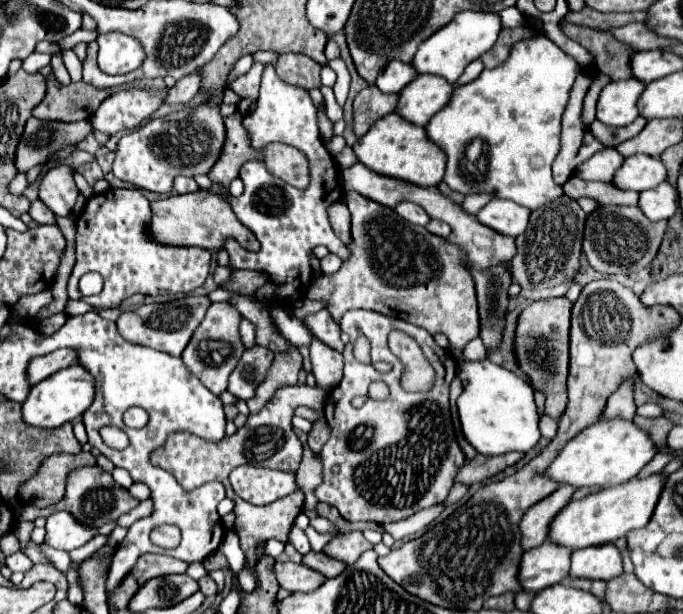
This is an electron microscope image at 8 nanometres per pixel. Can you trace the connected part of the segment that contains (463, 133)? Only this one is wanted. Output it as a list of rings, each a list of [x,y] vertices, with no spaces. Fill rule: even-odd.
[[[536,37],[528,39],[528,43],[516,43],[516,47],[512,47],[512,55],[500,67],[486,69],[476,81],[454,87],[450,103],[426,125],[428,139],[448,157],[444,175],[446,185],[462,195],[484,191],[494,199],[510,199],[530,211],[562,197],[564,189],[554,183],[550,167],[560,147],[560,119],[568,103],[568,91],[580,71],[582,67],[556,43],[548,37]]]

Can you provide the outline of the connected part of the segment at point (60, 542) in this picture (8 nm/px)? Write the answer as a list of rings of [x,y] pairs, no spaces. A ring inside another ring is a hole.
[[[60,511],[60,513],[54,513],[46,519],[46,539],[44,539],[44,543],[48,547],[54,547],[54,549],[72,551],[76,547],[82,547],[90,537],[94,537],[98,533],[108,535],[114,527],[116,527],[116,523],[108,523],[100,529],[90,529],[90,527],[76,523],[66,511]]]

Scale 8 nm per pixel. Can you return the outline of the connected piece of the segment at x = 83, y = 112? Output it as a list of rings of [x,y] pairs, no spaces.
[[[54,73],[46,77],[46,97],[34,107],[32,115],[48,121],[80,121],[90,119],[100,103],[112,95],[112,91],[98,89],[84,81],[62,85]]]

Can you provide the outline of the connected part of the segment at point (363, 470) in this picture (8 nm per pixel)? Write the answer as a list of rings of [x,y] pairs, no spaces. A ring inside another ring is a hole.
[[[352,309],[352,311],[348,311],[348,313],[342,317],[340,327],[342,327],[342,331],[344,331],[344,333],[348,333],[348,335],[350,335],[350,343],[348,343],[348,345],[346,345],[346,349],[344,349],[344,377],[342,377],[342,381],[340,381],[340,383],[338,383],[338,385],[330,391],[328,401],[326,401],[326,407],[324,407],[324,415],[326,415],[326,419],[328,419],[330,427],[332,427],[332,435],[330,435],[328,443],[322,447],[322,451],[320,451],[320,455],[318,455],[318,457],[320,457],[320,461],[322,461],[322,479],[324,479],[324,481],[322,481],[322,485],[320,485],[320,487],[316,487],[316,489],[314,489],[314,495],[316,495],[316,499],[318,499],[318,501],[322,501],[322,503],[328,503],[328,505],[336,507],[336,509],[340,511],[340,515],[342,515],[346,521],[376,521],[376,523],[390,523],[390,521],[408,519],[410,515],[414,515],[414,513],[416,513],[416,511],[420,511],[420,509],[432,507],[432,505],[436,505],[436,503],[442,503],[442,501],[446,499],[446,495],[448,495],[450,487],[452,487],[452,481],[454,481],[456,471],[458,471],[458,469],[460,469],[460,465],[464,463],[464,455],[462,455],[462,451],[460,451],[460,447],[458,447],[458,443],[456,443],[454,431],[452,431],[452,419],[450,419],[450,407],[448,407],[448,387],[450,387],[452,379],[456,377],[456,367],[458,367],[458,363],[456,363],[456,359],[454,359],[454,357],[448,357],[448,351],[446,351],[446,349],[440,349],[440,347],[438,347],[438,351],[436,351],[436,341],[434,341],[434,339],[432,339],[432,335],[430,335],[428,331],[424,331],[422,327],[416,327],[416,325],[412,325],[412,323],[408,323],[408,321],[402,321],[402,319],[392,319],[392,317],[380,315],[380,313],[376,313],[376,311]],[[392,329],[400,329],[400,331],[408,333],[410,337],[414,337],[414,339],[420,343],[420,347],[424,347],[424,355],[426,355],[426,357],[430,357],[430,361],[432,361],[432,357],[436,357],[436,359],[434,359],[434,363],[436,363],[438,381],[436,381],[436,385],[432,387],[432,391],[430,391],[430,393],[406,393],[406,391],[400,387],[402,363],[400,363],[400,361],[398,361],[398,357],[396,357],[396,355],[388,349],[388,341],[386,341],[388,333],[390,333]],[[358,331],[362,331],[362,333],[370,339],[370,343],[372,343],[372,363],[370,363],[370,365],[358,363],[358,361],[354,359],[354,355],[352,355],[352,345],[354,345],[354,341],[356,341],[356,337],[358,337]],[[378,361],[392,363],[392,369],[390,369],[390,371],[386,371],[386,373],[380,373],[380,371],[374,367],[374,363],[378,363]],[[372,381],[384,381],[384,383],[388,385],[390,395],[388,395],[384,401],[380,401],[380,399],[372,399],[372,397],[368,395],[368,387],[370,387],[370,383],[372,383]],[[358,395],[366,397],[366,403],[364,403],[360,409],[354,409],[354,407],[350,405],[350,401],[352,401],[354,397],[358,397]]]

